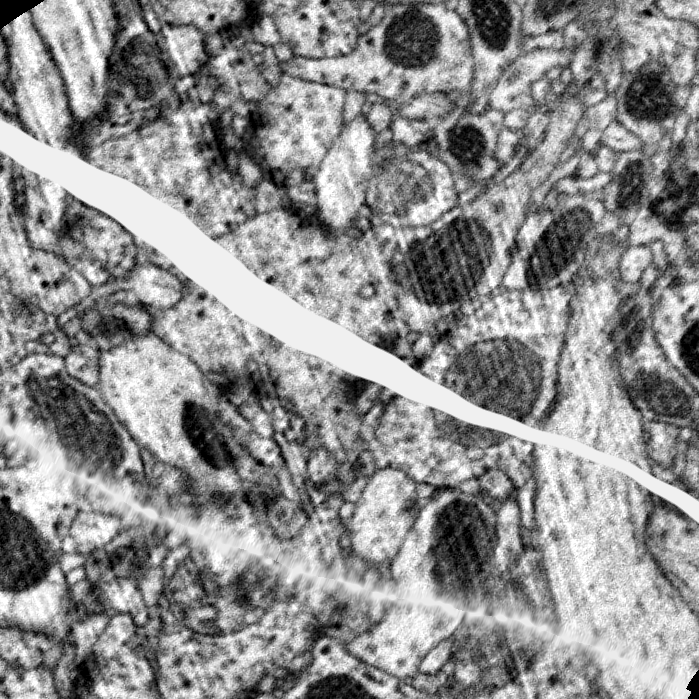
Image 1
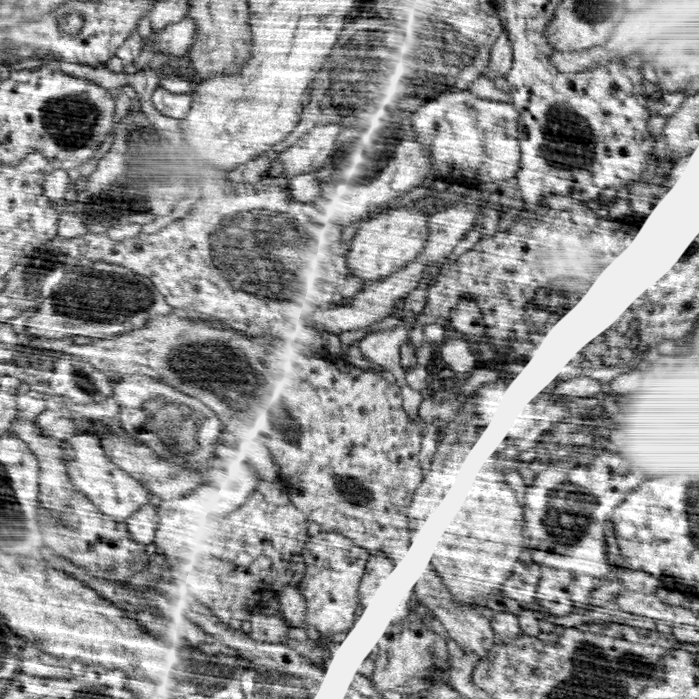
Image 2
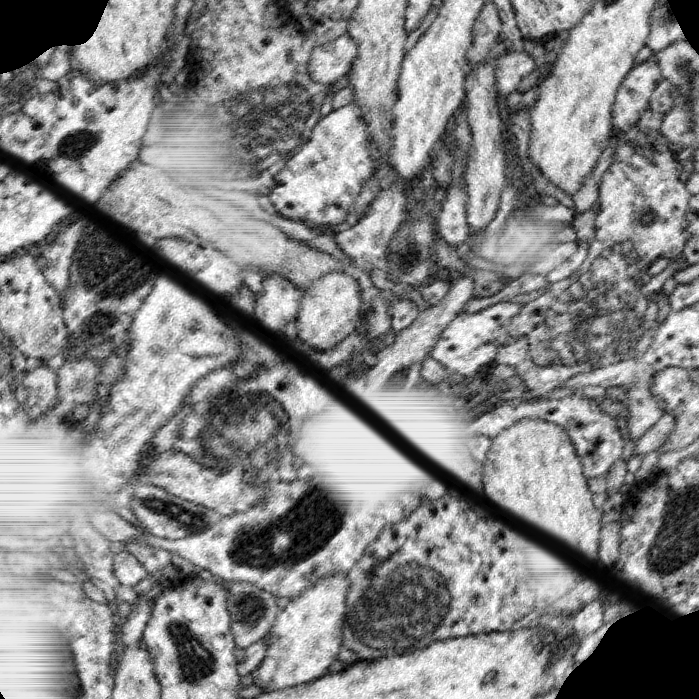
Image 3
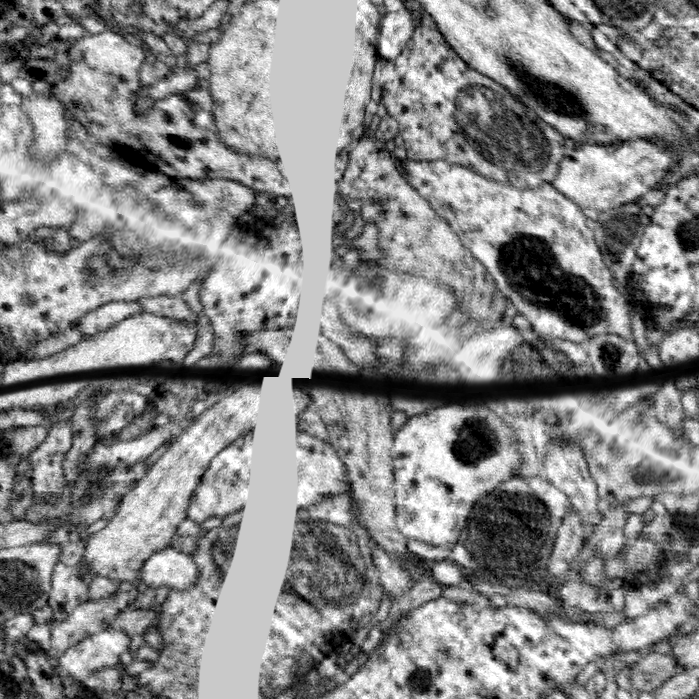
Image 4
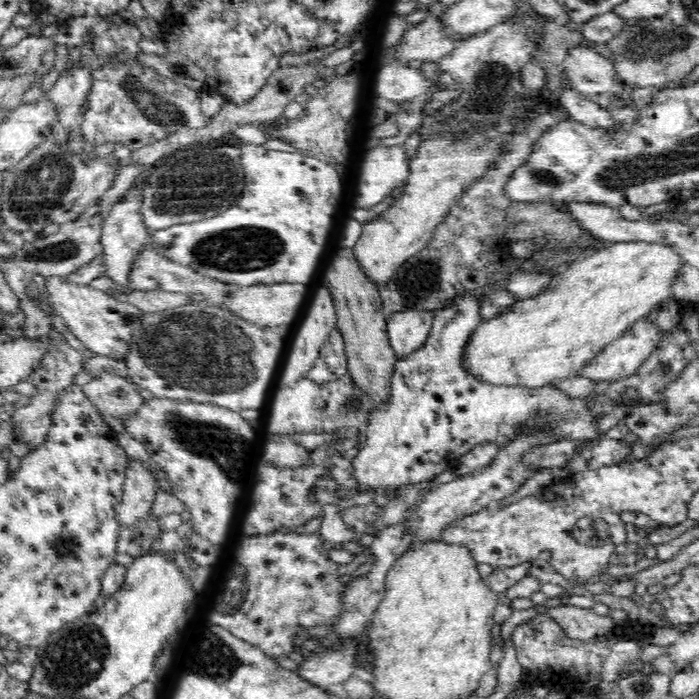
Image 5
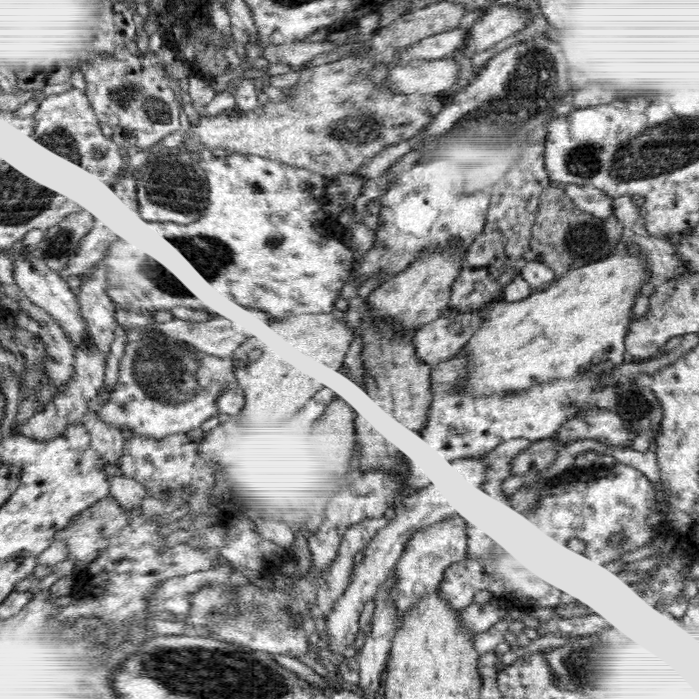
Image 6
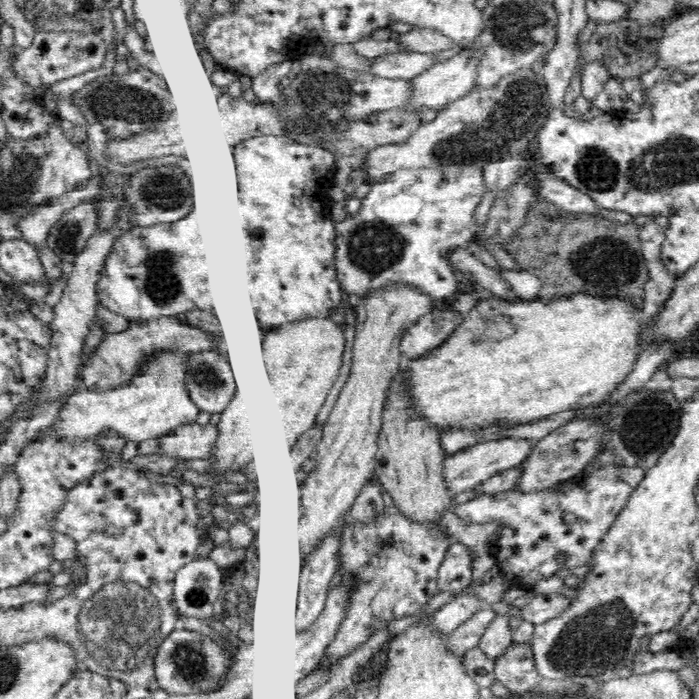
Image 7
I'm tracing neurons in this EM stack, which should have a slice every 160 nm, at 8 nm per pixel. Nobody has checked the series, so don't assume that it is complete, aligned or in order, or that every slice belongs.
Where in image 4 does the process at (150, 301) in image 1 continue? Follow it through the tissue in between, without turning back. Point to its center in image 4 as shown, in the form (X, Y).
(394, 31)

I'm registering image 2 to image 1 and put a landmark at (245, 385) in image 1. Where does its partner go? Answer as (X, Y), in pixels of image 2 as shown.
(400, 431)

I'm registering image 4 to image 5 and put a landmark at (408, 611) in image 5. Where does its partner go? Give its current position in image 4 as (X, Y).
(358, 69)

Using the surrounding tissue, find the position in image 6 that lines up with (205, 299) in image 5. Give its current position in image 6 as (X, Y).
(174, 317)

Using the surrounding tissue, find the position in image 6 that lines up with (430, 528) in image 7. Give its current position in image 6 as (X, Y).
(419, 543)

